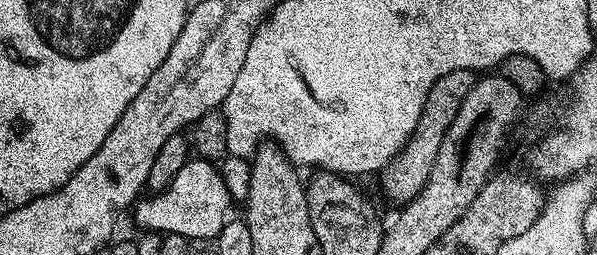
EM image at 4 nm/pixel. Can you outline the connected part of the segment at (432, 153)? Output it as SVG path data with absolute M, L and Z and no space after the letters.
M458 70L449 76L441 76L437 84L433 84L431 94L425 100L425 108L415 135L407 141L407 147L392 160L391 165L386 167L387 179L384 180L383 186L391 193L393 201L399 202L398 204L411 202L425 188L434 165L437 164L445 134L449 132L465 96L469 96L476 81L476 75L472 71Z

